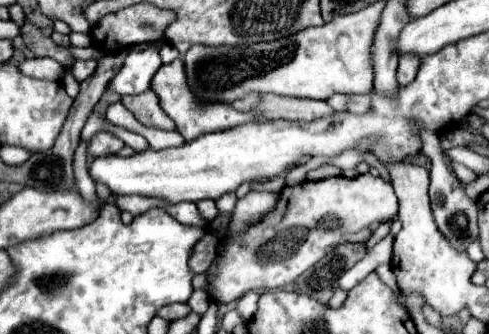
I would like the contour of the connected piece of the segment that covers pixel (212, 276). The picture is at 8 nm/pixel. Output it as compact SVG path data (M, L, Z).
M361 174L357 178L333 176L317 182L303 182L293 188L283 188L279 194L279 202L271 214L263 220L253 224L243 236L227 240L221 248L221 256L211 264L205 274L197 274L193 280L195 288L203 288L205 292L213 294L219 304L233 302L241 298L249 290L263 290L263 288L283 288L293 284L307 268L317 264L325 254L329 254L335 246L345 242L365 242L375 232L375 228L387 220L391 220L397 212L397 196L392 185L385 182L381 176Z

